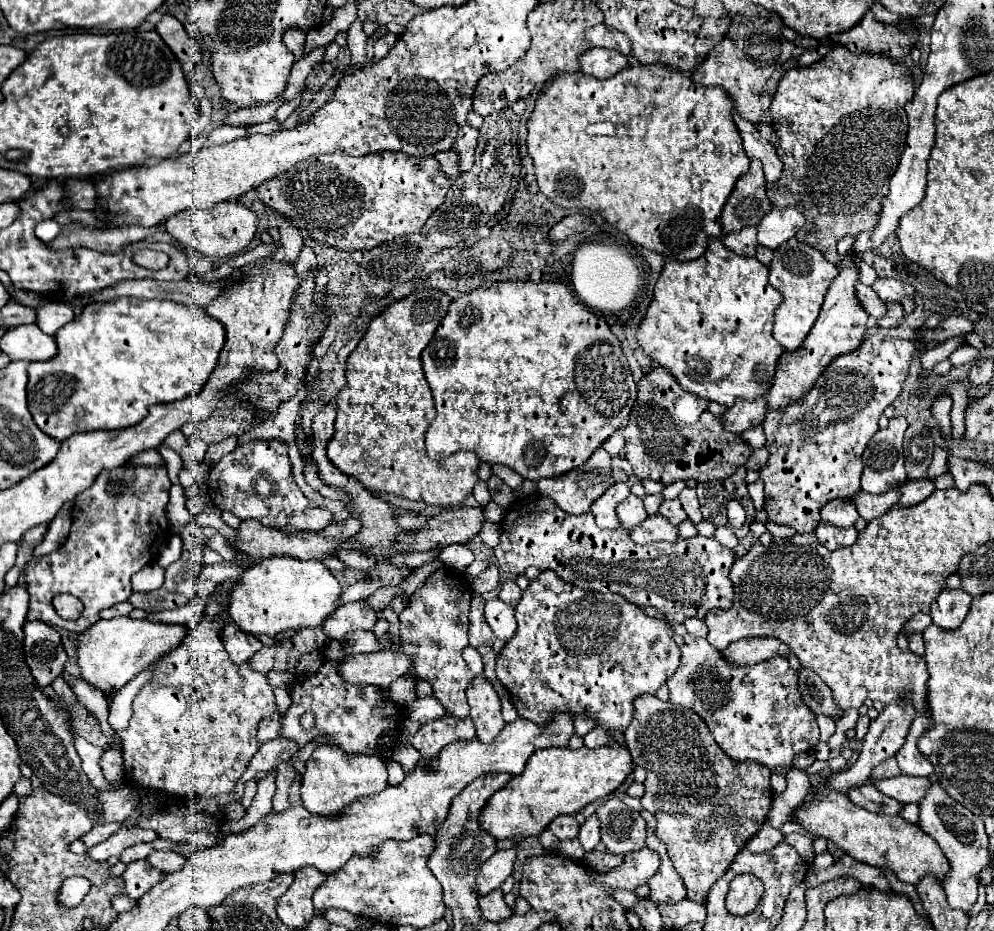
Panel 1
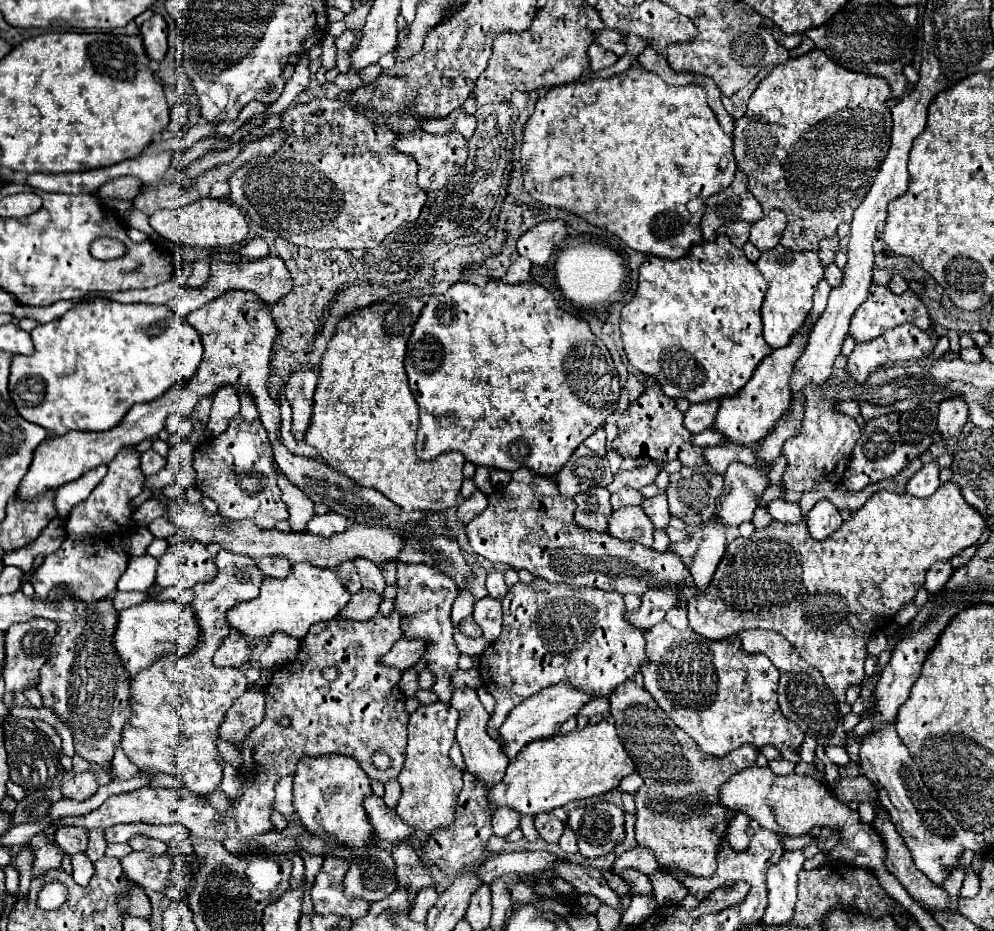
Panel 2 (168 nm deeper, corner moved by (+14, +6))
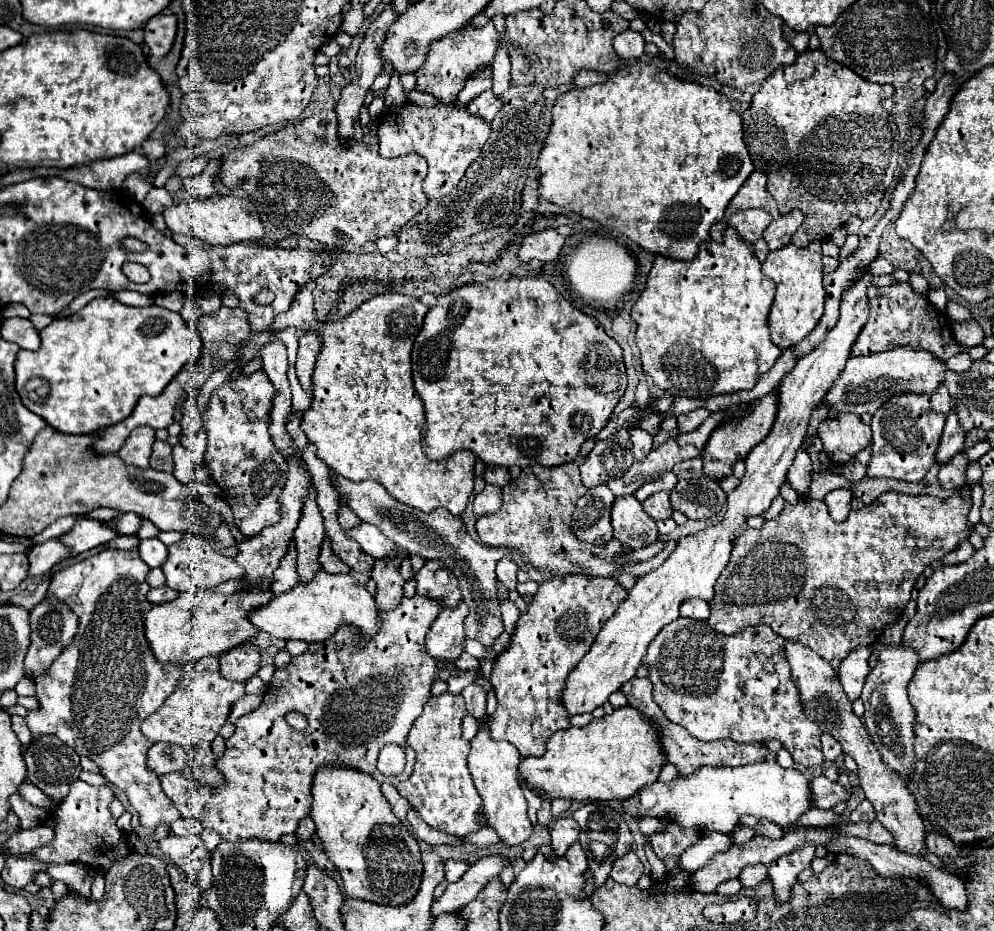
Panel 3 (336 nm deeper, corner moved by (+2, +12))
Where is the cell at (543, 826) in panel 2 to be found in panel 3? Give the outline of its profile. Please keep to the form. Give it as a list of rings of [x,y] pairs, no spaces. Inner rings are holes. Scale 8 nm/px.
[[[562,816],[562,818],[558,818],[558,820],[554,822],[550,834],[552,834],[552,850],[554,850],[558,856],[564,856],[564,852],[568,850],[568,846],[578,840],[580,826],[576,824],[574,818]]]

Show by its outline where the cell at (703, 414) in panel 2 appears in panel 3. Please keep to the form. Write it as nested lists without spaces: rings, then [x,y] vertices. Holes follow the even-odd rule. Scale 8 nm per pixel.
[[[696,408],[696,410],[688,412],[688,414],[680,414],[680,416],[678,416],[678,430],[680,430],[680,432],[692,432],[692,430],[696,430],[710,414],[712,414],[712,412],[706,410],[706,408]]]

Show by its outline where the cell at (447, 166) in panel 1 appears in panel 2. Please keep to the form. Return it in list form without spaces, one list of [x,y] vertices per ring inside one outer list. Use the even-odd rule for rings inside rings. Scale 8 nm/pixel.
[[[428,132],[404,134],[404,136],[396,138],[394,146],[396,146],[396,150],[414,156],[414,160],[420,166],[418,186],[426,192],[444,188],[462,170],[462,166],[466,164],[466,158],[468,158],[468,142],[458,132],[448,132],[448,134],[428,134]]]

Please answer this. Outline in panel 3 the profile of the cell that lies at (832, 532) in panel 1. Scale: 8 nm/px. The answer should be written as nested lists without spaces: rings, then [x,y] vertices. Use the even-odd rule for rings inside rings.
[[[840,488],[840,490],[832,490],[824,496],[824,502],[830,510],[830,516],[834,522],[844,522],[850,514],[850,500],[852,500],[852,492],[848,488]]]

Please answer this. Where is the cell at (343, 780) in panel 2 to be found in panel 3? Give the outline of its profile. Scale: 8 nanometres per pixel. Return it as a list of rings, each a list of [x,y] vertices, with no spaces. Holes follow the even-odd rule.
[[[322,766],[314,776],[312,798],[310,818],[342,876],[348,898],[400,906],[416,894],[422,876],[418,840],[394,816],[380,784],[370,774],[346,766]]]

